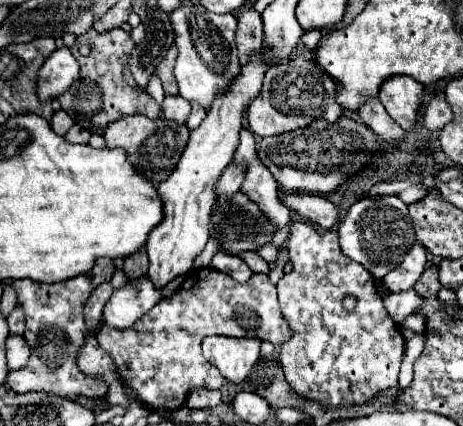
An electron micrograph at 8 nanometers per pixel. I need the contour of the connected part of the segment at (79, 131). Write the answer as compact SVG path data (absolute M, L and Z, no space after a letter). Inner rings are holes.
M74 125L64 137L66 137L70 143L88 143L88 139L90 139L90 131L82 129L80 125Z

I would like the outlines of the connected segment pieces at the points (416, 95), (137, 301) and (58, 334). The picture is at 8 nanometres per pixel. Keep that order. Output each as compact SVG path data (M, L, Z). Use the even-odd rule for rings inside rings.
M396 75L382 83L378 99L386 107L388 115L404 131L410 131L416 123L422 97L424 97L424 87L416 79L406 75Z
M148 277L128 281L126 287L114 291L110 301L104 305L104 323L116 329L132 327L158 301L160 291L150 283Z
M98 259L92 271L62 283L46 285L46 283L34 283L30 279L14 281L18 303L24 307L26 313L24 339L30 345L30 359L26 367L8 373L6 383L12 391L16 393L46 391L68 399L76 399L76 397L98 399L108 393L108 383L102 377L90 377L82 373L76 359L88 333L84 321L84 303L100 283L112 279L114 271L116 267L112 259Z

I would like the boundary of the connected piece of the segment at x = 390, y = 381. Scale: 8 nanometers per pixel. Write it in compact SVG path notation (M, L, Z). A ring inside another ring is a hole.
M298 221L290 227L288 249L294 269L292 273L286 273L276 287L282 313L292 329L292 339L280 347L280 363L290 387L298 395L318 401L330 409L358 407L368 403L376 391L398 387L398 373L406 341L400 335L400 329L390 321L374 277L360 263L354 263L342 255L336 231L318 233L310 223ZM346 295L356 297L356 307L350 311L342 305Z

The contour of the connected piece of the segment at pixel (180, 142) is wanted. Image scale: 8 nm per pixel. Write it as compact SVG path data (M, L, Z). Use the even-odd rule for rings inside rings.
M146 115L122 117L114 123L110 123L104 131L106 145L110 149L114 149L114 147L126 149L130 163L136 167L136 171L140 175L144 175L146 179L150 179L154 185L168 179L168 175L174 171L174 167L178 165L178 159L188 143L188 137L190 137L190 129L186 125L180 125L180 123L168 121L168 119L148 119Z

